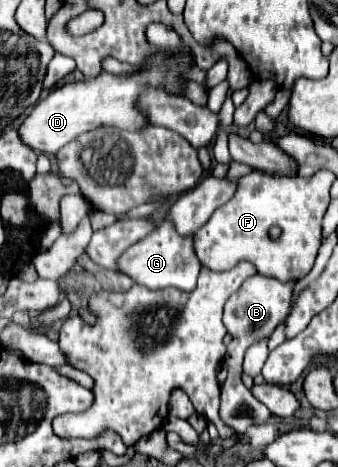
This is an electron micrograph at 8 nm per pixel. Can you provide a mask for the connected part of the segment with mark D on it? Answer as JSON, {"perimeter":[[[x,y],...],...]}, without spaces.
{"perimeter":[[[179,55],[177,61],[167,61],[167,57],[153,57],[147,61],[151,69],[147,69],[141,75],[129,75],[139,73],[143,67],[141,65],[130,65],[120,62],[112,57],[107,57],[102,62],[103,70],[115,75],[127,75],[127,77],[115,77],[109,73],[99,73],[97,77],[91,79],[75,78],[74,71],[64,78],[64,84],[41,99],[33,111],[25,117],[23,125],[19,125],[17,133],[23,145],[39,151],[39,153],[57,153],[65,143],[75,139],[77,135],[91,131],[101,125],[111,125],[119,129],[141,129],[147,125],[145,117],[135,109],[137,95],[143,87],[149,85],[163,85],[171,93],[181,93],[181,81],[177,79],[179,71],[191,65],[191,57]]]}

